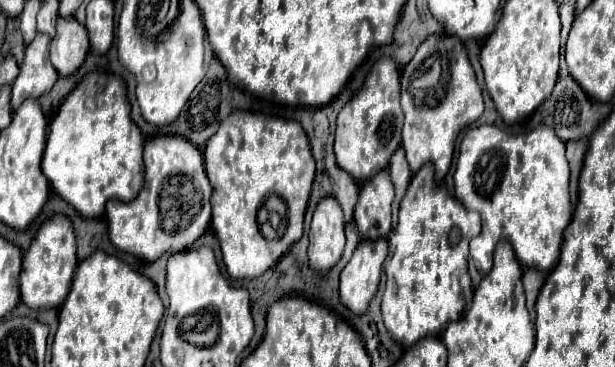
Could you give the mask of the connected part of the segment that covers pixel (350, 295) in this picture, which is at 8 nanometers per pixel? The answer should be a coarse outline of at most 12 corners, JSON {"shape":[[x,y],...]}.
{"shape":[[362,241],[340,273],[340,299],[364,313],[388,241]]}

